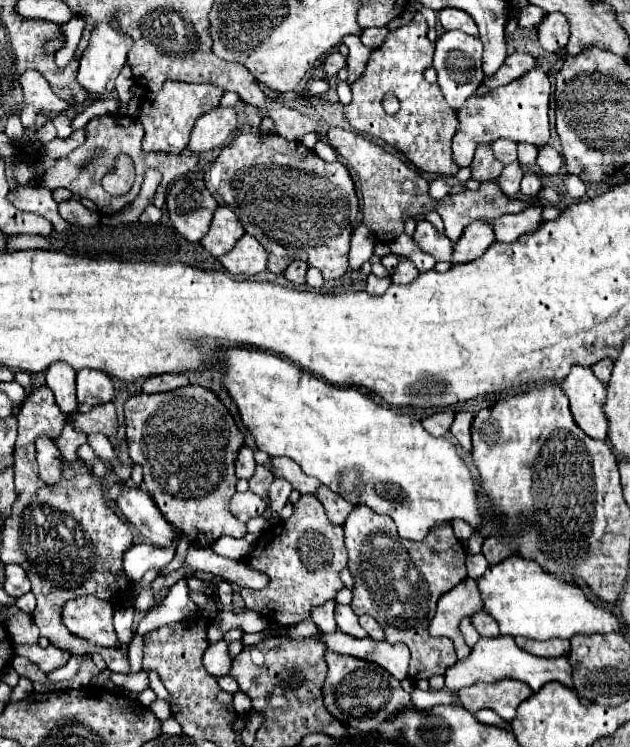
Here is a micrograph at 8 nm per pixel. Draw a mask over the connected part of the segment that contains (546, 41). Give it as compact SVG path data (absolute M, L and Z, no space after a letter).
M547 13L539 25L539 43L549 53L563 49L569 41L569 35L571 29L567 25L567 17L561 13Z

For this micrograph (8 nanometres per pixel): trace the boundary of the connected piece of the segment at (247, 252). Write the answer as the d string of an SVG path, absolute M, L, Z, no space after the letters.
M245 233L219 261L233 275L255 275L267 269L267 251L255 237Z

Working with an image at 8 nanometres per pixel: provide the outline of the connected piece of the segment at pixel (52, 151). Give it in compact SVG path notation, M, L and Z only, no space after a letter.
M77 129L67 139L55 137L53 141L49 141L45 145L45 151L47 151L47 155L51 159L61 159L61 157L67 157L67 153L71 153L73 149L77 149L79 145L83 145L83 141L85 141L85 129Z

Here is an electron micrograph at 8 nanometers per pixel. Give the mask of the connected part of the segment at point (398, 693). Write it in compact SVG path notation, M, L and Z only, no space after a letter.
M331 651L325 653L325 661L329 667L327 679L323 685L325 707L341 723L355 727L359 731L373 731L383 721L387 721L389 717L409 707L411 695L405 693L401 689L401 683L395 677L391 677L391 673L387 673L383 667L371 665L369 661L363 661L357 657L347 657Z

